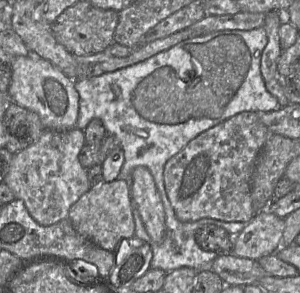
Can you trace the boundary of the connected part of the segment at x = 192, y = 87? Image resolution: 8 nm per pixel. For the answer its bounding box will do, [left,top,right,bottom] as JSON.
[74,27,280,272]

